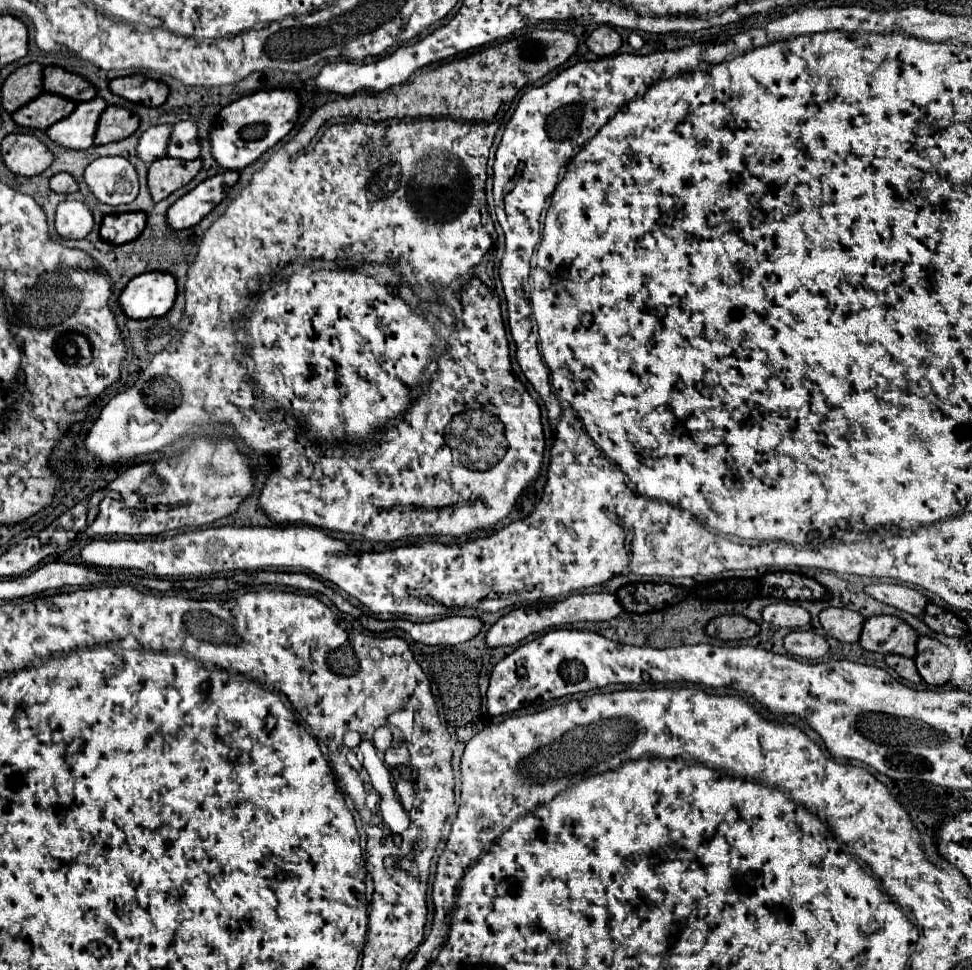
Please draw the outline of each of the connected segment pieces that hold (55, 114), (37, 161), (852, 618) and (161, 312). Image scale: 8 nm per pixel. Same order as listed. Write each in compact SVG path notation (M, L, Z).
M43 92L35 100L25 104L23 108L19 108L13 114L13 120L19 126L25 126L25 128L47 130L55 122L59 122L65 116L69 116L75 110L75 106L77 104L73 100L69 100L69 98L65 98L65 96Z
M9 134L1 144L1 156L7 168L19 176L35 176L53 162L49 148L31 134Z
M825 608L819 614L821 626L829 636L841 642L857 642L865 618L849 608Z
M147 272L135 276L123 290L119 302L129 318L165 316L177 296L177 282L167 272Z

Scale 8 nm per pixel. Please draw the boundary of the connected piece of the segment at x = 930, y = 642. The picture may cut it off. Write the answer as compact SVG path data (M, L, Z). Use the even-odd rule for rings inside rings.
M919 636L915 664L917 664L917 670L919 670L921 678L927 684L943 686L951 678L953 654L939 640L929 638L929 636Z

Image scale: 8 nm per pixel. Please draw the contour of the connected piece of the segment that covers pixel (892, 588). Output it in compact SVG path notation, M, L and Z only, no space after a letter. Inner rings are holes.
M871 584L865 588L865 592L883 604L895 606L913 616L925 614L927 598L919 590L913 590L913 588L907 588L901 584Z

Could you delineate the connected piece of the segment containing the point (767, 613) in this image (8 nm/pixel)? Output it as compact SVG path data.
M777 602L763 610L763 620L773 626L785 626L785 628L801 628L809 624L811 614L793 602Z

